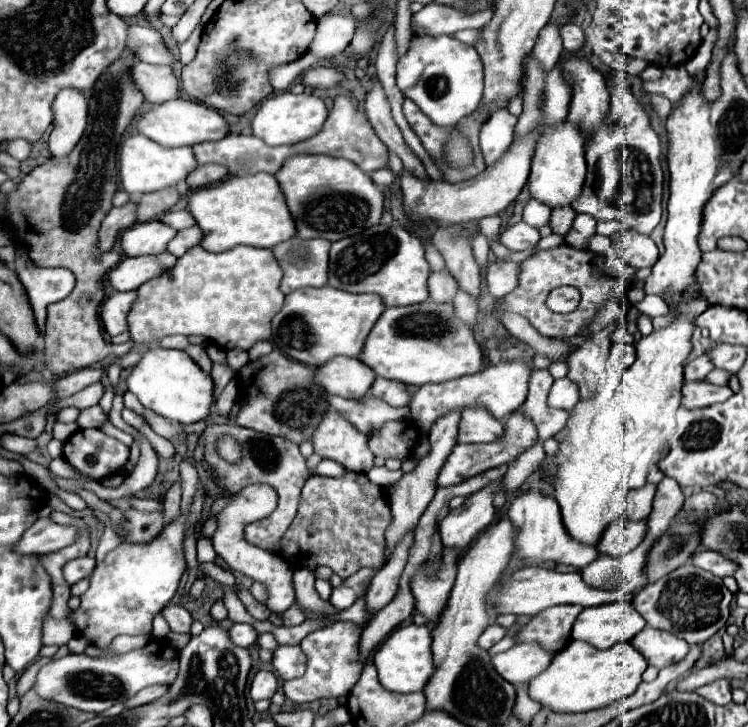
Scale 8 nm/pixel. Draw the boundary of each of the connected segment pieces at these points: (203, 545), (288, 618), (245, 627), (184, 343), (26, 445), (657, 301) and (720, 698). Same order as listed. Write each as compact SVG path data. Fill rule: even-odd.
M199 538L199 540L197 540L197 558L199 558L201 564L203 564L203 562L211 562L211 560L217 558L217 552L215 552L215 548L213 548L211 538Z
M295 604L281 618L283 618L283 626L295 626L295 624L301 624L305 620L303 612Z
M233 624L233 626L229 628L229 632L231 632L231 638L233 638L233 642L235 642L237 646L249 648L249 646L253 646L255 640L257 640L257 632L255 632L255 628L253 628L251 624Z
M165 336L161 338L161 344L163 348L177 348L177 350L185 350L189 346L189 340L185 336Z
M5 434L1 438L1 444L3 444L5 450L15 452L15 454L23 454L23 456L27 456L29 452L33 452L37 448L37 440L23 438L23 436L13 436L13 434Z
M645 295L644 299L636 304L635 307L651 319L657 317L657 308L658 315L660 315L661 312L664 314L668 311L667 304L656 295Z
M715 680L711 684L705 684L695 690L701 698L713 702L713 704L729 704L731 702L731 688L729 680Z

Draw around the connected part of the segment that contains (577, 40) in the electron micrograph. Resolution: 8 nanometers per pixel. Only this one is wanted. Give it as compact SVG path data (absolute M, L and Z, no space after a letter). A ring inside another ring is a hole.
M565 24L561 28L561 38L563 38L563 46L567 52L573 50L581 50L587 42L587 32L581 24Z

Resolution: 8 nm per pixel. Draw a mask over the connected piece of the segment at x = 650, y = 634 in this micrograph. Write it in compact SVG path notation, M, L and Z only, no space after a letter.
M649 626L637 634L631 644L645 656L649 666L655 666L659 670L683 660L689 652L689 644L683 638Z

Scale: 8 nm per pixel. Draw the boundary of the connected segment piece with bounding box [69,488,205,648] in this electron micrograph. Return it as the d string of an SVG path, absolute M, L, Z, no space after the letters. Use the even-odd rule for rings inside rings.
M199 488L187 516L167 525L157 538L148 544L120 544L109 552L103 564L95 568L89 590L81 596L77 610L69 614L77 634L87 638L89 644L105 648L115 636L145 634L151 630L151 620L173 598L179 580L185 572L183 536L189 526L197 526L201 520L205 490Z

